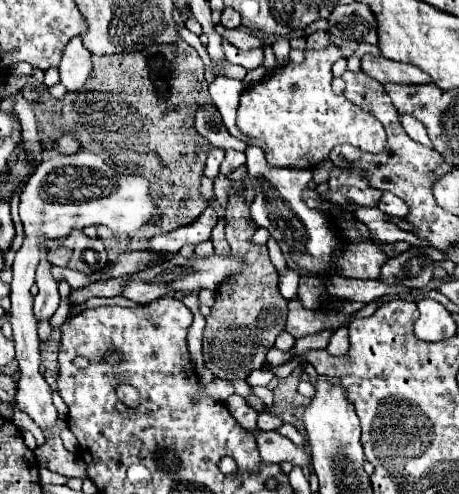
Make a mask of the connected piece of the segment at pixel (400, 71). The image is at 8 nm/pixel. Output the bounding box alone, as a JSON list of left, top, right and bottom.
[361,55,433,85]

